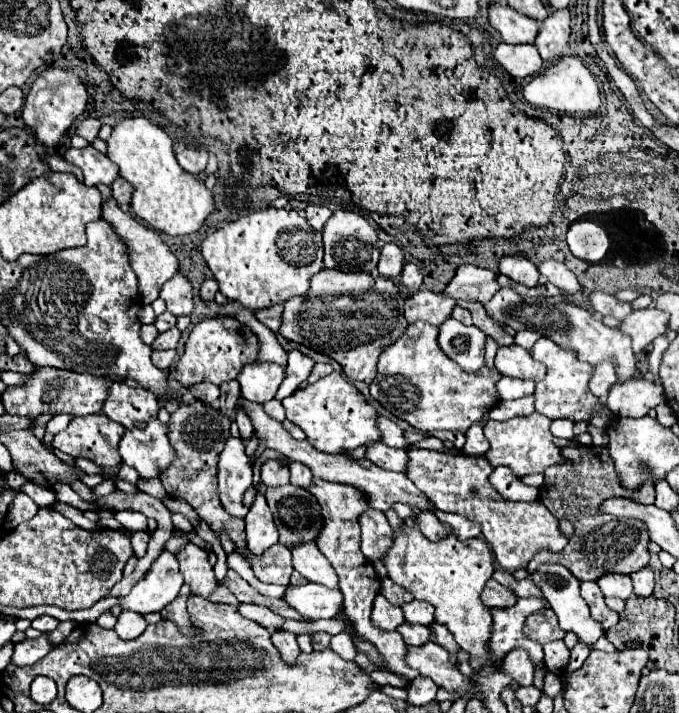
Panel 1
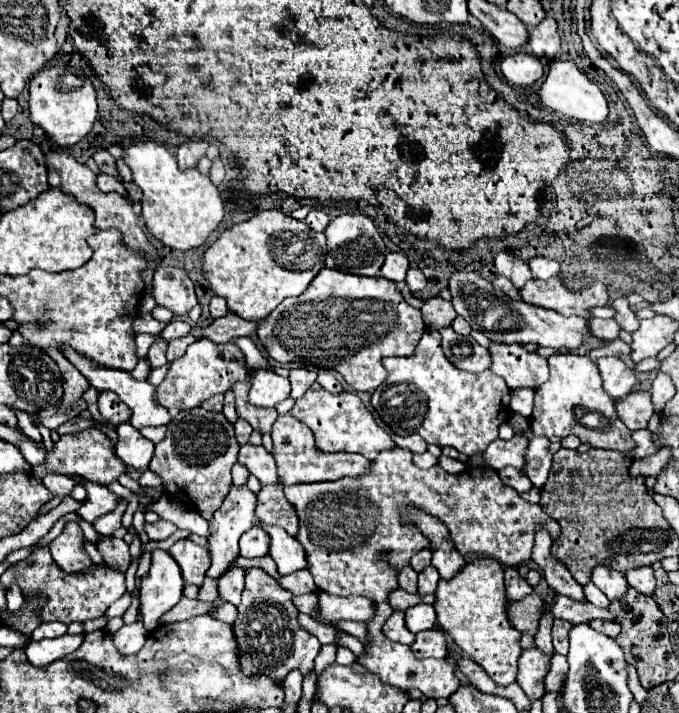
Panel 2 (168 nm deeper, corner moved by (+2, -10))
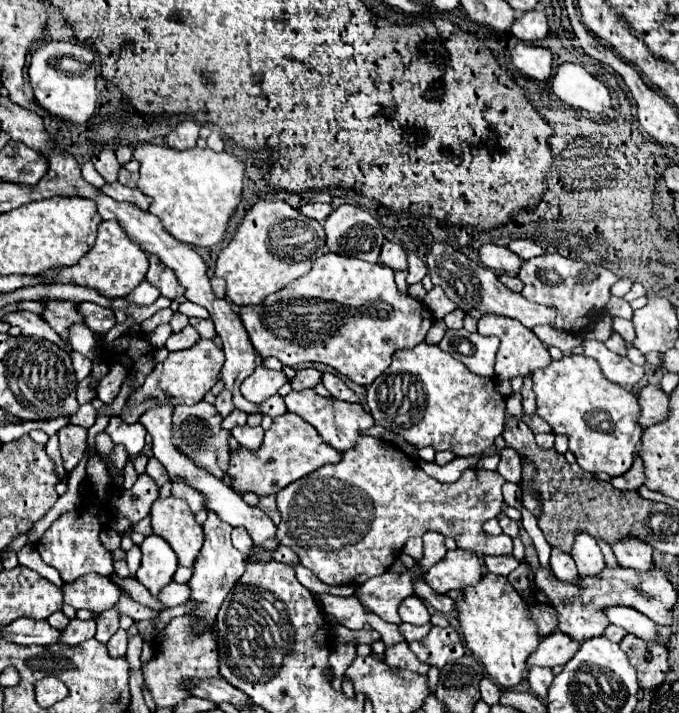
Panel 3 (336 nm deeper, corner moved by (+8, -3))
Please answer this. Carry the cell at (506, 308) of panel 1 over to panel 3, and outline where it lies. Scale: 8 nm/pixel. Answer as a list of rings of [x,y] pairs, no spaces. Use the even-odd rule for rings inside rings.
[[[436,243],[432,245],[428,253],[428,271],[434,285],[440,285],[448,299],[456,303],[458,309],[462,309],[466,315],[474,315],[480,319],[482,315],[504,315],[510,319],[520,321],[524,327],[534,329],[536,325],[550,325],[556,321],[556,309],[540,303],[532,303],[524,299],[522,293],[510,291],[506,285],[502,285],[492,269],[486,269],[474,261],[470,261],[460,251],[452,249],[448,243]]]

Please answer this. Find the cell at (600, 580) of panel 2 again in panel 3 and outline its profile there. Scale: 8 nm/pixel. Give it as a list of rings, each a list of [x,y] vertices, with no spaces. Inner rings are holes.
[[[586,533],[576,535],[576,541],[574,541],[574,547],[572,547],[570,555],[576,561],[576,567],[578,567],[582,577],[600,575],[600,571],[606,567],[602,551],[600,551],[596,539],[592,539]]]

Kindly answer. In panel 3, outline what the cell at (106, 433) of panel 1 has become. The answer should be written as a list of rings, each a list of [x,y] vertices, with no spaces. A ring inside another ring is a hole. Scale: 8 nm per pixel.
[[[66,425],[58,431],[60,437],[60,453],[64,459],[64,469],[72,471],[80,459],[84,457],[84,447],[86,447],[86,429],[80,425]]]

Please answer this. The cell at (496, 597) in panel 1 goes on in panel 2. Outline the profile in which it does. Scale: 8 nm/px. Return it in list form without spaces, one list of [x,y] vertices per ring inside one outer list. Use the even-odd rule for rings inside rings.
[[[536,592],[528,594],[520,602],[510,602],[508,604],[508,618],[514,624],[514,628],[518,628],[520,632],[530,632],[532,636],[536,636],[538,622],[542,616],[542,604],[544,604],[544,600]]]

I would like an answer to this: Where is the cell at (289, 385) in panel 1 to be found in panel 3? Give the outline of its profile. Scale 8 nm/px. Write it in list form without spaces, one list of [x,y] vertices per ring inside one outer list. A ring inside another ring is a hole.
[[[298,369],[294,379],[290,381],[292,389],[296,389],[296,391],[302,391],[306,387],[314,387],[316,383],[320,383],[320,371],[316,371],[316,369]]]

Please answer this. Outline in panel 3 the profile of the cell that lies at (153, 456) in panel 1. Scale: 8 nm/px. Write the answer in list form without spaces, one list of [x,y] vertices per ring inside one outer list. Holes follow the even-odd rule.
[[[112,417],[106,427],[106,433],[116,445],[124,445],[124,449],[130,455],[138,455],[144,449],[146,429],[140,423],[130,425],[130,423],[124,423],[120,417]]]

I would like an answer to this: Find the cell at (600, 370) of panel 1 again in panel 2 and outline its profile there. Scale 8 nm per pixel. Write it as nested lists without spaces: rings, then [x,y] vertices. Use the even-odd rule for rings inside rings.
[[[598,358],[596,360],[598,368],[600,368],[600,374],[602,374],[602,382],[604,382],[604,390],[620,400],[624,396],[628,396],[632,392],[632,388],[636,386],[638,382],[638,376],[634,370],[630,370],[622,360],[618,358]]]

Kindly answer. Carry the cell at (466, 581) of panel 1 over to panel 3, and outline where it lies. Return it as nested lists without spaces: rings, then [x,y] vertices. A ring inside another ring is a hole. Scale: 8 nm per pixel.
[[[486,573],[480,583],[464,587],[462,599],[454,601],[454,605],[458,611],[460,635],[470,653],[484,663],[488,675],[498,681],[500,687],[516,687],[526,677],[526,657],[540,641],[536,625],[528,621],[528,609],[518,591],[506,577]]]

